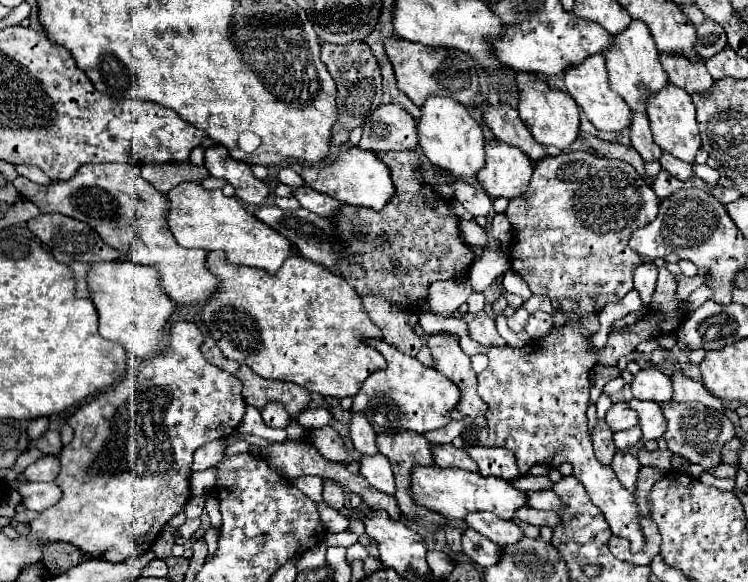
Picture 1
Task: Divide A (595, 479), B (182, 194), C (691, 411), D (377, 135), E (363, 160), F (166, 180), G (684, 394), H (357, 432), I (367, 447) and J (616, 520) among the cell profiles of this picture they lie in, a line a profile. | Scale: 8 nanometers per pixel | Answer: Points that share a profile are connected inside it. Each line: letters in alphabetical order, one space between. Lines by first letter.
A J
B
C
D
E
F
G
H I

